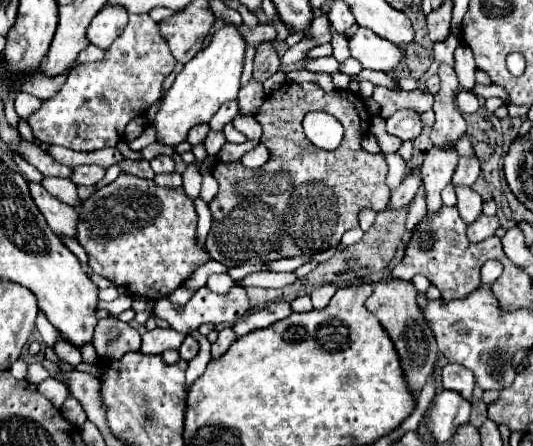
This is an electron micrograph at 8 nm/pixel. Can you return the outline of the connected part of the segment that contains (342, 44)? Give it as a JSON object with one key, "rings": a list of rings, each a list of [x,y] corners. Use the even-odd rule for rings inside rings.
{"rings":[[[332,30],[332,46],[334,46],[334,58],[336,58],[338,62],[344,62],[344,60],[350,58],[348,40],[346,40],[344,36],[340,36],[340,34],[336,34],[334,30]]]}

